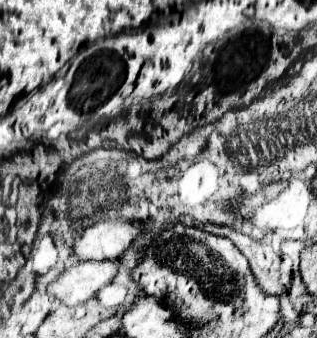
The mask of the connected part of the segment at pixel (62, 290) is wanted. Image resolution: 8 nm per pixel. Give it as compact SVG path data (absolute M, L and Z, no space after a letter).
M117 260L105 262L77 262L59 274L49 286L47 294L59 300L63 306L77 306L93 298L97 290L111 282L117 274Z

